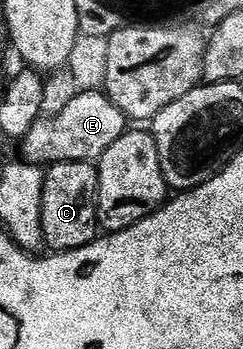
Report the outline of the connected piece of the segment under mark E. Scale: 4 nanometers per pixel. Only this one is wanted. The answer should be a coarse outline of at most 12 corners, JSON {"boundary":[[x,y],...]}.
{"boundary":[[101,89],[39,118],[21,139],[33,166],[93,162],[128,119]]}

